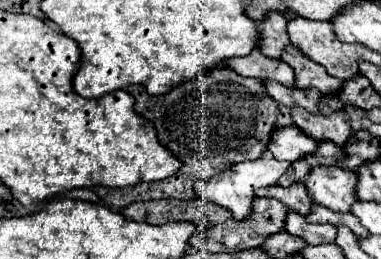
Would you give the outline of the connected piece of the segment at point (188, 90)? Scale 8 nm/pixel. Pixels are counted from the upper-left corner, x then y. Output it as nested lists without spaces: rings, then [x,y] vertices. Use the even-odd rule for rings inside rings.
[[[225,65],[203,71],[199,77],[177,85],[165,95],[151,97],[141,85],[129,85],[127,91],[135,97],[135,113],[143,115],[155,125],[159,143],[163,143],[163,147],[167,147],[183,163],[183,167],[175,175],[153,183],[139,183],[123,189],[99,187],[101,201],[115,211],[121,211],[129,203],[141,199],[193,199],[195,181],[209,179],[229,169],[233,163],[259,159],[265,155],[267,141],[271,137],[271,129],[275,129],[275,119],[279,113],[279,103],[267,95],[259,79],[241,77]]]

